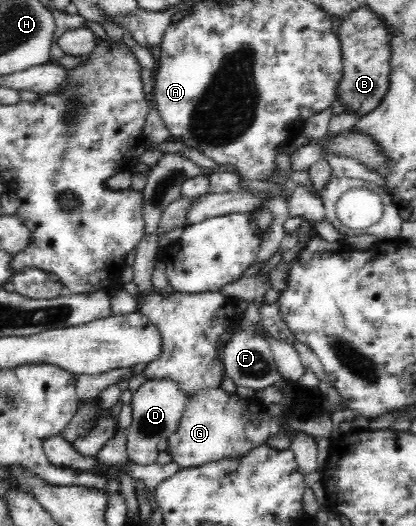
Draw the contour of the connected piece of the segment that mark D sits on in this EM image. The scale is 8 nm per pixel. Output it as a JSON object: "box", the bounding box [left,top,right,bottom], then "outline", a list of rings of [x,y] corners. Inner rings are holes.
{"box":[126,379,186,466],"outline":[[[170,379],[147,380],[138,390],[133,392],[131,401],[133,421],[126,430],[127,456],[130,461],[140,466],[156,463],[159,452],[156,444],[162,438],[168,438],[178,428],[186,401],[186,393]]]}

